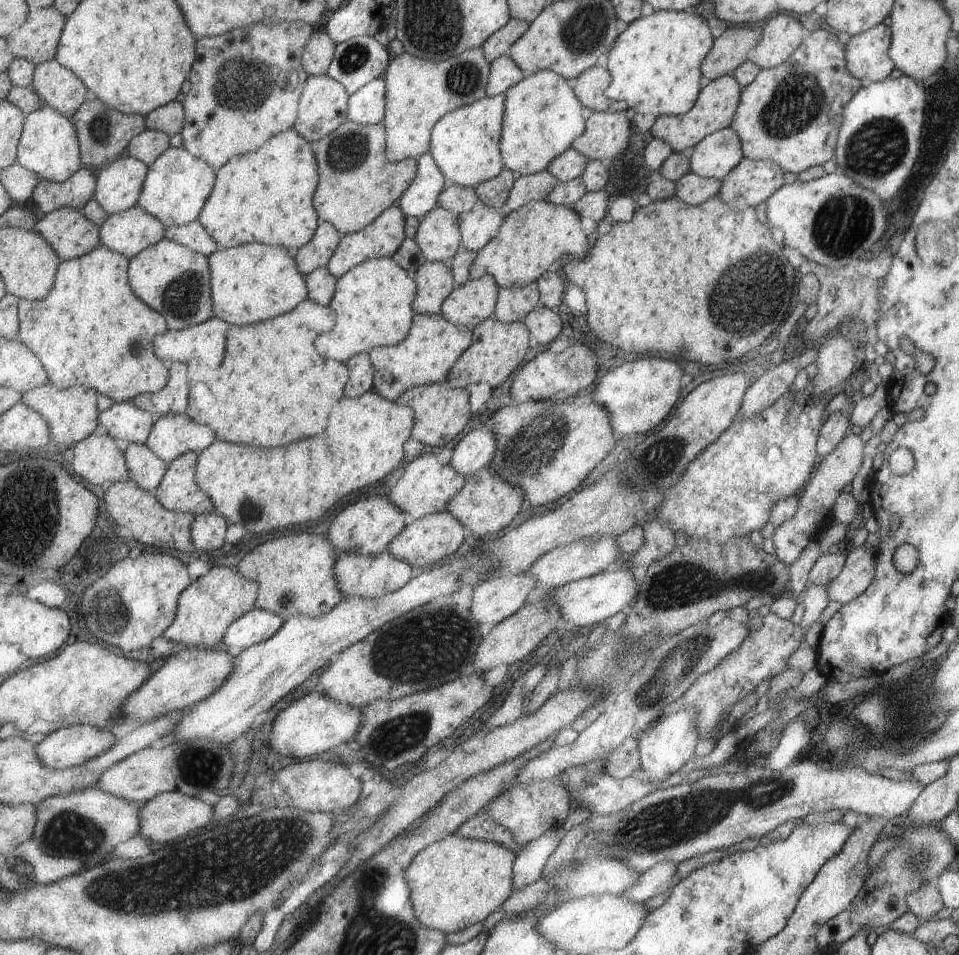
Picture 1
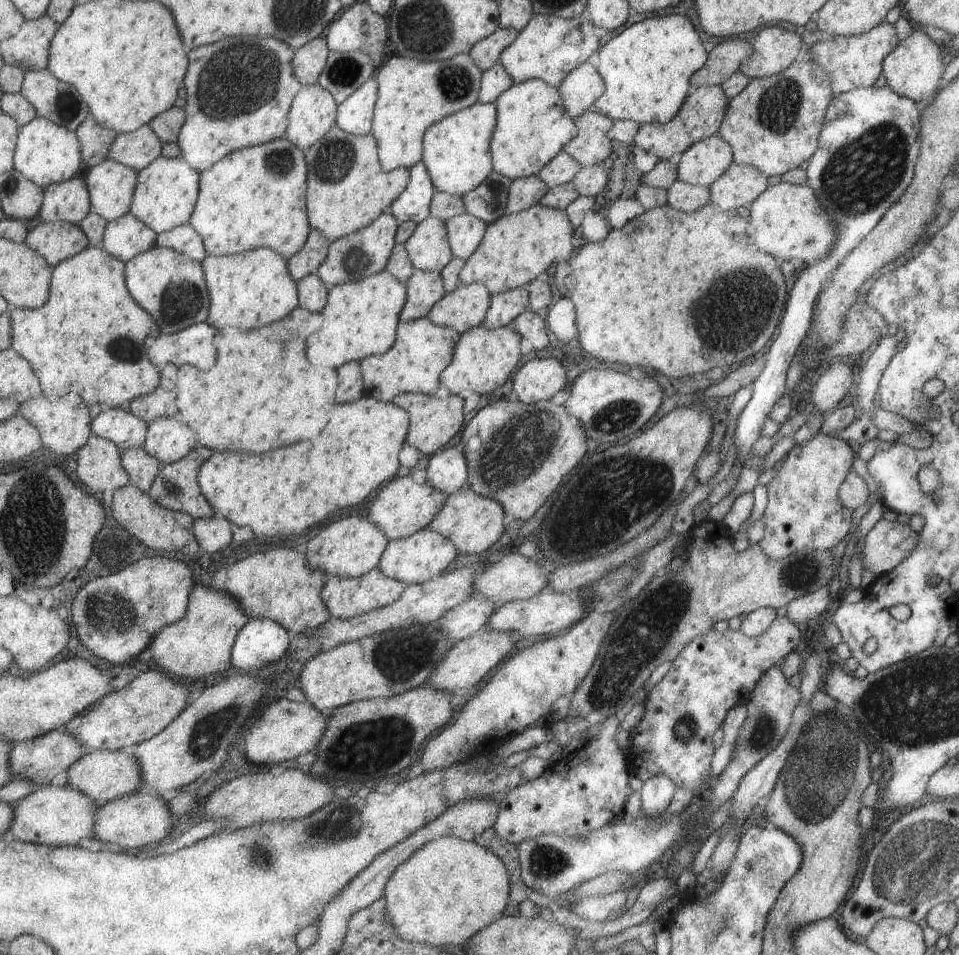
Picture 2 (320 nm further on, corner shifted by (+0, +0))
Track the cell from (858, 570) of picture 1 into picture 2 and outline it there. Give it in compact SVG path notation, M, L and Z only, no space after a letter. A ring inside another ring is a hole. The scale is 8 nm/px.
M880 518L860 543L860 559L863 567L877 577L906 559L917 543L918 534L909 523Z

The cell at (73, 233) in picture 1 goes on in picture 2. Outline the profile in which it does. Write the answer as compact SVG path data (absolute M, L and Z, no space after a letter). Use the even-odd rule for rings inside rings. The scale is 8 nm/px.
M67 221L37 224L26 232L24 243L52 267L88 246L78 225Z

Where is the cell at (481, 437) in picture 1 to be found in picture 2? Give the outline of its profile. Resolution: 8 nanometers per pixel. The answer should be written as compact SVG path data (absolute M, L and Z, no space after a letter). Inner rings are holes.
M460 446L437 450L425 470L425 482L444 495L467 485L467 463Z

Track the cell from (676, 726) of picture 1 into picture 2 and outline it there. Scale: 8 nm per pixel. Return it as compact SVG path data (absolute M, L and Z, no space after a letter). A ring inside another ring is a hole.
M655 775L642 782L640 794L640 816L653 819L667 808L676 786L665 775Z

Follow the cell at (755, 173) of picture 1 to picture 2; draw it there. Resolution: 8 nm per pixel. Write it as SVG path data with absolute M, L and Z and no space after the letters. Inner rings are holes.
M733 161L708 187L710 203L723 212L736 210L740 206L747 208L758 194L768 188L767 179L760 170L751 165L738 165Z

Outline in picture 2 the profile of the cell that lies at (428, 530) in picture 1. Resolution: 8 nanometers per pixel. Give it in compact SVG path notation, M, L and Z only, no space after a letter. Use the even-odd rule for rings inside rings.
M425 527L405 538L388 539L383 554L379 557L377 568L386 577L404 582L406 586L421 584L443 572L458 554L448 538Z

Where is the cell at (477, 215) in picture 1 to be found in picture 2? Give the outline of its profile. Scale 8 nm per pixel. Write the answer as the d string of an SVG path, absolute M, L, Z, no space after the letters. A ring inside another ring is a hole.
M465 212L444 222L453 257L465 260L479 246L487 226L479 218Z

